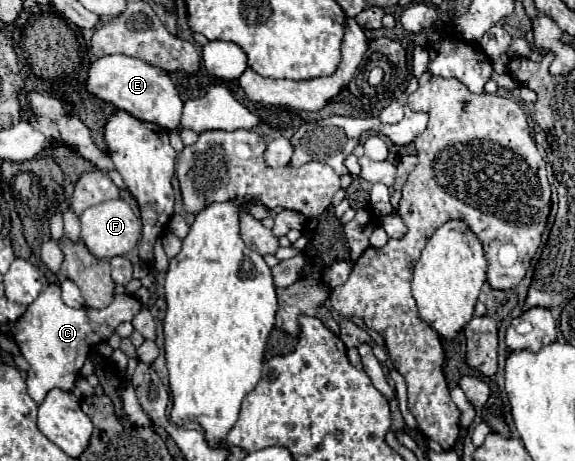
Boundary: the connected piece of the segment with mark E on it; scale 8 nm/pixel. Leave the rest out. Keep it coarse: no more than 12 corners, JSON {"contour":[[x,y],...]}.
{"contour":[[105,55],[85,91],[135,119],[179,127],[183,101],[169,75]]}

